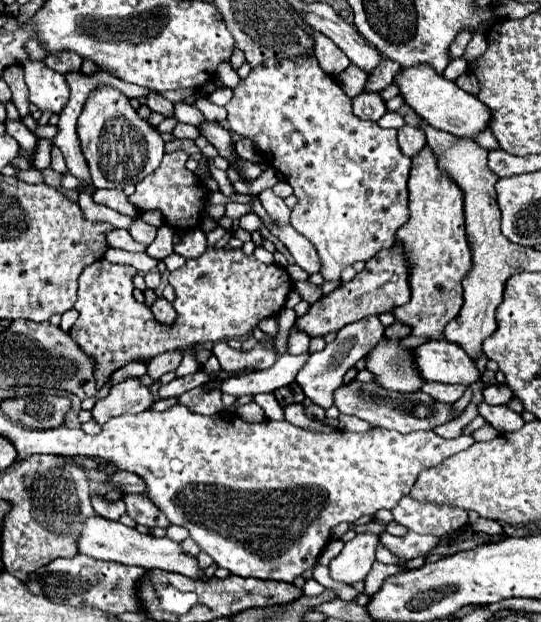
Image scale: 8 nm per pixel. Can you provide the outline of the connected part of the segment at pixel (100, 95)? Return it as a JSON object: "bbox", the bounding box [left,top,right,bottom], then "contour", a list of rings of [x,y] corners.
{"bbox":[77,85,165,189],"contour":[[[99,85],[91,91],[79,115],[77,135],[91,171],[91,181],[97,189],[135,185],[153,173],[165,155],[161,135],[137,115],[129,97],[111,85]]]}

